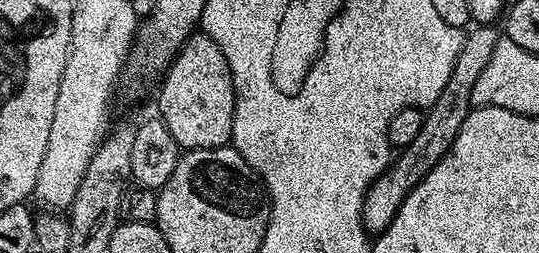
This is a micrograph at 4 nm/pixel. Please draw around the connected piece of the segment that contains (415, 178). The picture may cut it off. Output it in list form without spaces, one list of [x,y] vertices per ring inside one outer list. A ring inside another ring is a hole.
[[[478,24],[463,37],[454,71],[452,76],[448,76],[448,84],[444,84],[440,96],[436,96],[431,106],[425,107],[420,133],[413,138],[412,144],[401,147],[399,154],[402,155],[399,158],[397,155],[383,174],[367,188],[362,205],[362,223],[367,235],[377,236],[386,231],[388,224],[392,224],[400,204],[404,204],[408,192],[412,192],[412,188],[416,188],[422,177],[445,156],[448,148],[452,148],[452,140],[456,140],[460,124],[464,124],[464,120],[470,115],[470,97],[474,94],[474,85],[477,84],[478,77],[481,79],[484,71],[490,67],[494,46],[500,37],[499,31],[496,32],[494,29],[490,24]]]

